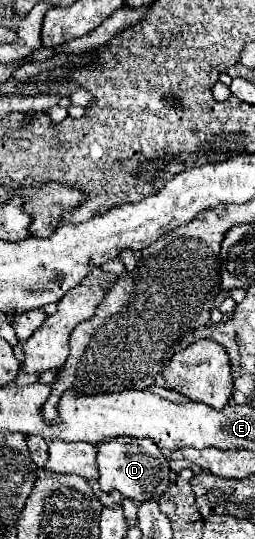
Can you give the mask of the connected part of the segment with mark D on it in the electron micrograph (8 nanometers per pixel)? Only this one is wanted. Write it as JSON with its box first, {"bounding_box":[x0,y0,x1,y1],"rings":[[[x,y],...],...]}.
{"bounding_box":[97,437,169,503],"rings":[[[116,437],[97,445],[97,467],[101,471],[101,489],[105,493],[119,491],[123,497],[143,503],[157,501],[169,487],[169,461],[149,438]]]}

